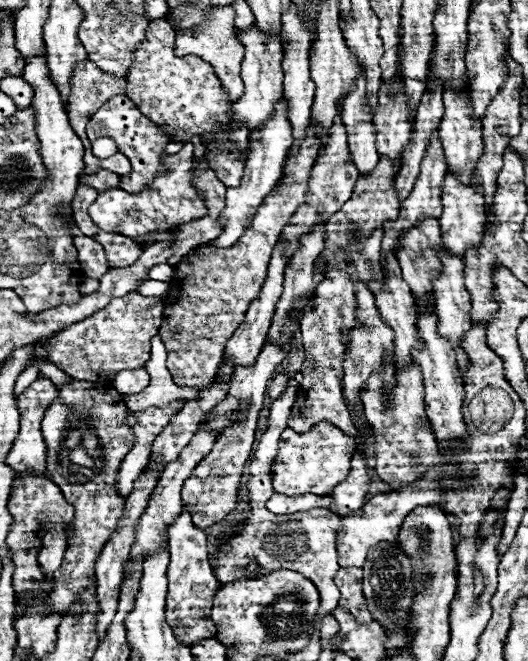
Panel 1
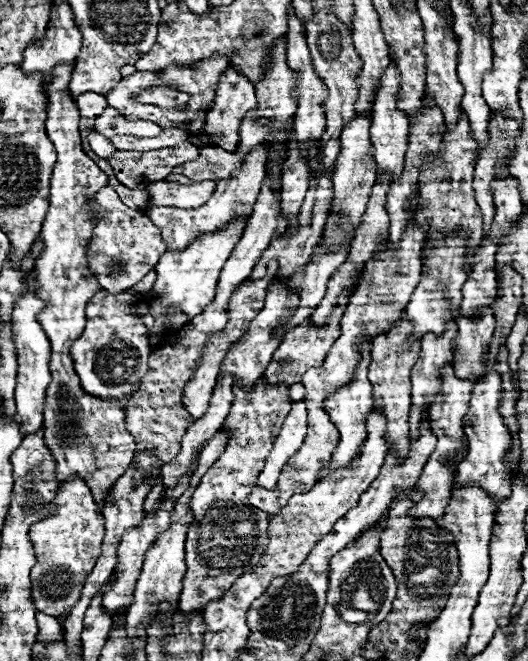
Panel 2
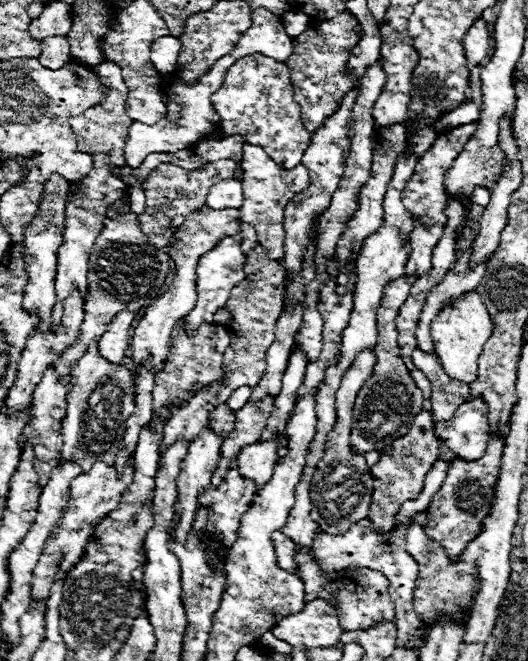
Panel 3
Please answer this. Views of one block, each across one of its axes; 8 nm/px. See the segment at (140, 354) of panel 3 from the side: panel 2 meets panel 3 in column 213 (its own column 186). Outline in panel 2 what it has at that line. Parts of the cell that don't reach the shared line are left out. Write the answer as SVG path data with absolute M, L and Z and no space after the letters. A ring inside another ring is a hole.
M260 146L256 150L252 150L246 158L244 158L244 166L234 172L232 180L228 182L220 182L216 184L216 194L210 196L210 200L206 204L202 204L200 208L148 208L148 216L150 220L162 230L162 240L166 244L168 250L184 250L188 248L200 234L208 234L208 232L218 232L220 228L224 228L224 224L230 224L232 220L242 220L248 222L250 214L252 214L252 206L258 198L260 186L264 182L266 170L264 170L264 158L266 150Z

